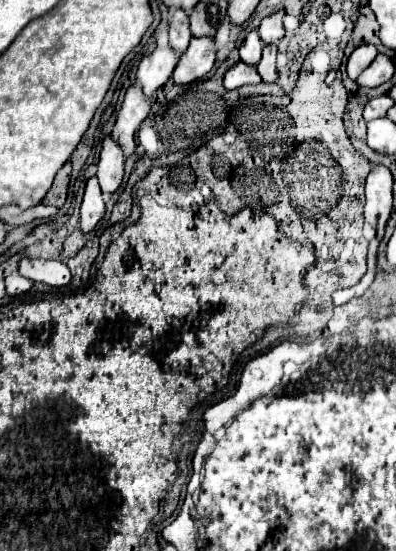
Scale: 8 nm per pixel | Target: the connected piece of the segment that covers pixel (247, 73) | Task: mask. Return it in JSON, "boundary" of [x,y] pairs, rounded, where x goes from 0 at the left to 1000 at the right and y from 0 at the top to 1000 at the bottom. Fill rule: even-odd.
{"boundary":[[[614,111],[593,114],[573,132],[568,132],[568,162],[598,162],[609,154],[639,154],[654,151],[659,140],[644,125],[644,118],[624,118]]]}

